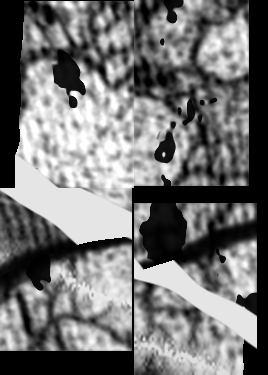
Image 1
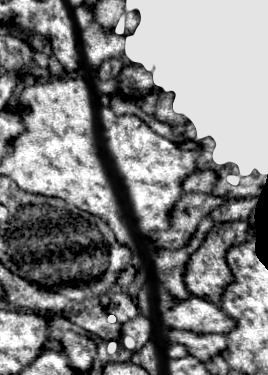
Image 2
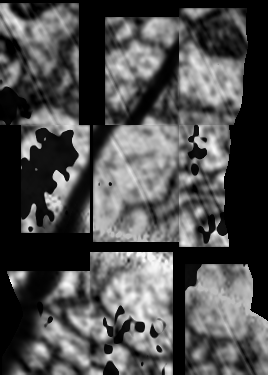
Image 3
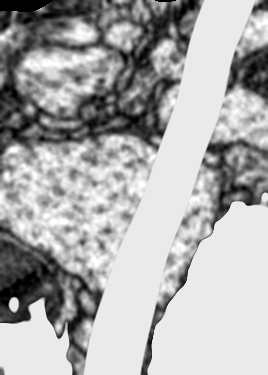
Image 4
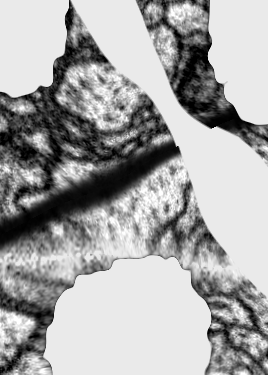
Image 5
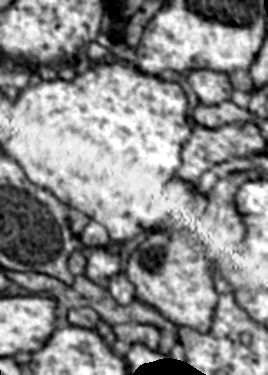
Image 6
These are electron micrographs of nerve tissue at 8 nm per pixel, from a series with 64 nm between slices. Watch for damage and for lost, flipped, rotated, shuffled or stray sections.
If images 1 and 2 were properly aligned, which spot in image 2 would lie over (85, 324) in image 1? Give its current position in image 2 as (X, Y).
(124, 364)

